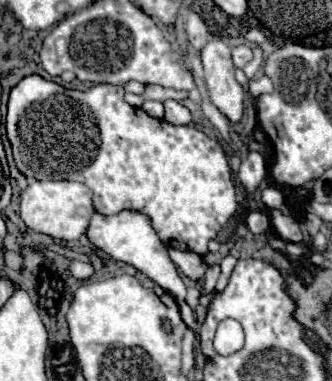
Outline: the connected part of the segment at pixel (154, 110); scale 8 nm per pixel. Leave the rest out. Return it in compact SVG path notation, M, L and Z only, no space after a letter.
M145 101L145 103L141 105L141 109L143 109L145 113L149 113L151 117L155 117L155 119L161 119L161 117L163 117L163 103L161 103L161 101Z

